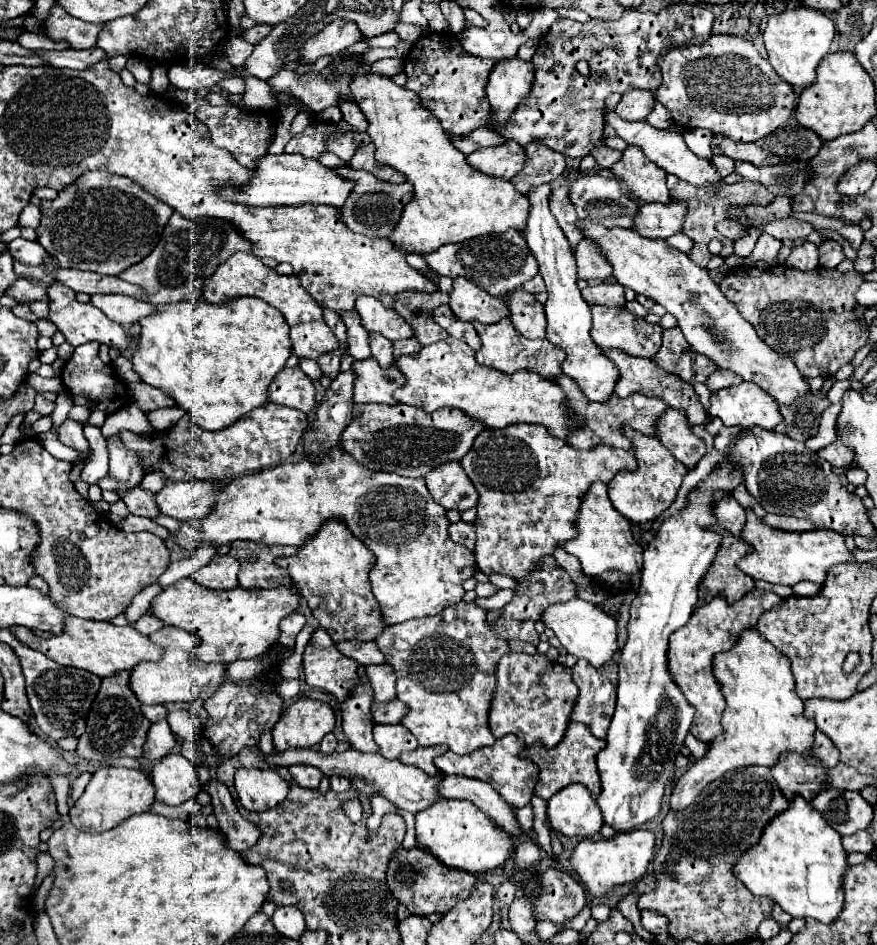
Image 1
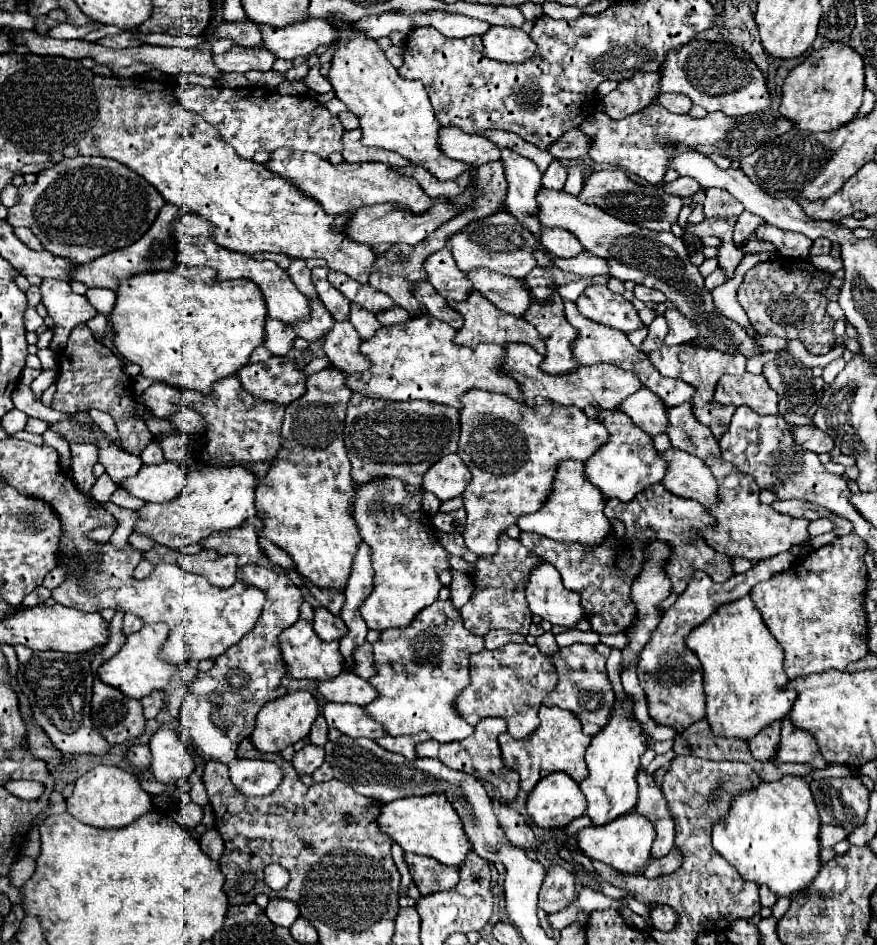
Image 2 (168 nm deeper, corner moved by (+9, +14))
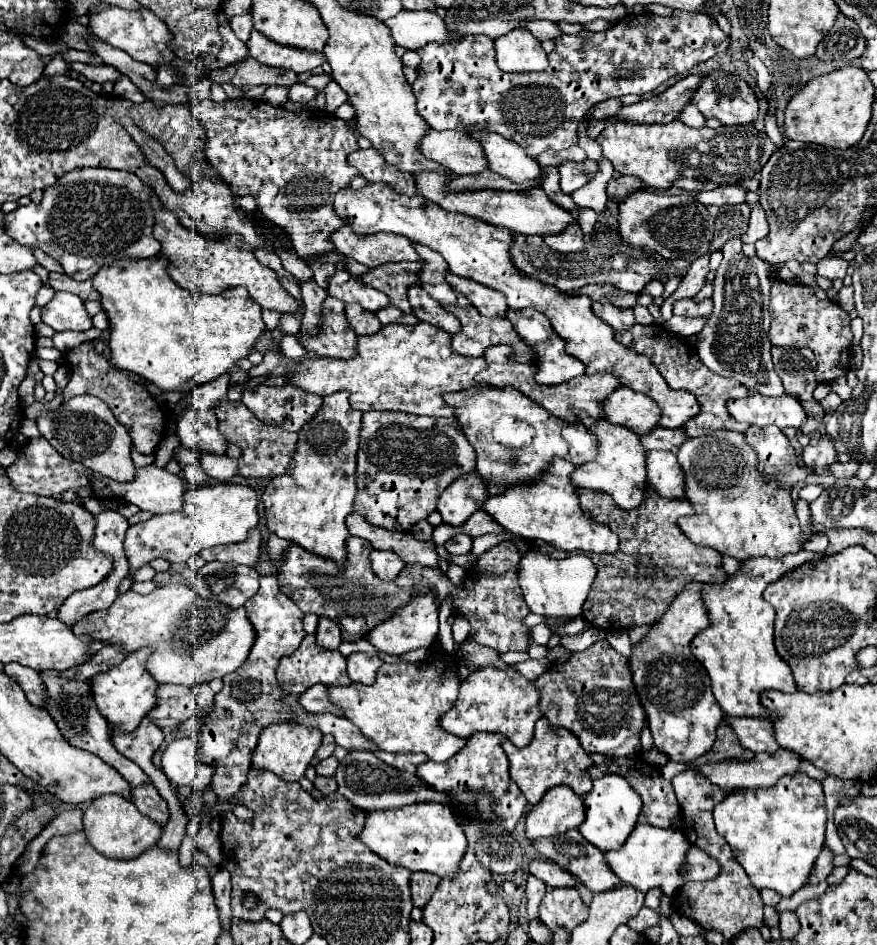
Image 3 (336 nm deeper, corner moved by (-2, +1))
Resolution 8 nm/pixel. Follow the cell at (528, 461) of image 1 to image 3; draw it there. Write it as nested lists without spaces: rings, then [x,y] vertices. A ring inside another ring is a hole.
[[[479,386],[445,394],[443,400],[455,408],[455,418],[475,448],[477,474],[489,484],[493,494],[515,482],[537,480],[553,456],[561,456],[573,464],[583,464],[597,456],[597,440],[585,426],[549,414],[519,390]]]

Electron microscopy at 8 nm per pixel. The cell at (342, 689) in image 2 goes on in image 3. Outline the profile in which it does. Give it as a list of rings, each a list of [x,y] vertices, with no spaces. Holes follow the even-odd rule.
[[[315,684],[309,690],[305,690],[299,696],[299,706],[307,712],[331,712],[331,714],[341,714],[341,710],[337,706],[331,704],[331,700],[327,698],[327,686],[323,684]]]

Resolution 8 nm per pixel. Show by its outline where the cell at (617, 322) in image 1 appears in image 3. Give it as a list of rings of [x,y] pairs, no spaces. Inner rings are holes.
[[[593,302],[591,310],[593,310],[593,314],[597,318],[601,318],[605,324],[609,324],[615,330],[627,330],[627,328],[631,328],[635,324],[631,308],[615,308],[613,304]]]

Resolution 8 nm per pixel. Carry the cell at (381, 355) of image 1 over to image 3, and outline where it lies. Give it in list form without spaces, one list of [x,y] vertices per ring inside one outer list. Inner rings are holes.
[[[347,304],[345,306],[345,314],[347,314],[347,320],[351,324],[351,328],[359,334],[359,336],[365,336],[365,334],[375,334],[379,332],[381,324],[377,320],[377,316],[369,310],[363,310],[359,304]]]

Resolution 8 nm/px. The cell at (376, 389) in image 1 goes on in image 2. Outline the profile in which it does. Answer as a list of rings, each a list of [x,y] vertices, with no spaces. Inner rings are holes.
[[[350,321],[334,323],[332,331],[324,337],[324,351],[326,357],[342,369],[346,375],[364,373],[368,369],[368,359],[360,353],[360,335],[350,325]]]

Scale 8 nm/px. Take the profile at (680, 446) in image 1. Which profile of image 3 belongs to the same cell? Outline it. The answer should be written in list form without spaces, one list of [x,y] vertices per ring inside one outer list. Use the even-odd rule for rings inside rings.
[[[621,384],[607,396],[607,402],[603,402],[603,418],[641,436],[657,426],[661,410],[645,394],[629,390]]]

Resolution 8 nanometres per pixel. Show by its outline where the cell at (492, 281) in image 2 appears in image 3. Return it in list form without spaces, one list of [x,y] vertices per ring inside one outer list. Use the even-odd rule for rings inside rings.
[[[447,272],[447,282],[461,292],[463,296],[467,296],[467,300],[483,314],[483,316],[505,316],[507,312],[507,304],[503,294],[499,294],[497,290],[491,290],[487,286],[479,286],[477,282],[471,282],[467,278],[459,278],[451,272]]]

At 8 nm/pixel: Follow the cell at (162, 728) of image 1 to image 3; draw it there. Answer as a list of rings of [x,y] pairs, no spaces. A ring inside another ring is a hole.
[[[153,784],[133,788],[133,802],[141,814],[155,820],[155,824],[159,824],[161,828],[167,824],[167,818],[169,818],[167,802],[159,796]]]

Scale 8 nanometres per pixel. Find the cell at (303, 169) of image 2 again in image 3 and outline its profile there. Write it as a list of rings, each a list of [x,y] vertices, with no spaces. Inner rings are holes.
[[[367,184],[363,190],[351,190],[351,188],[341,190],[335,196],[335,210],[339,216],[349,220],[349,224],[357,234],[393,232],[413,242],[421,242],[431,250],[443,254],[451,274],[475,280],[483,286],[503,292],[509,308],[517,308],[517,310],[531,308],[545,314],[553,330],[565,340],[567,354],[579,358],[587,366],[585,374],[609,372],[631,390],[653,398],[661,408],[661,420],[659,420],[661,428],[681,428],[689,418],[699,414],[699,402],[691,392],[671,390],[663,380],[663,376],[659,374],[659,370],[655,370],[651,360],[643,358],[643,354],[637,354],[627,346],[621,346],[615,340],[613,328],[607,326],[603,320],[595,318],[595,314],[591,312],[589,296],[567,296],[555,290],[555,286],[547,286],[537,278],[521,274],[511,258],[513,234],[509,230],[491,226],[467,214],[447,212],[421,196],[407,198],[405,194],[397,194],[385,184]]]

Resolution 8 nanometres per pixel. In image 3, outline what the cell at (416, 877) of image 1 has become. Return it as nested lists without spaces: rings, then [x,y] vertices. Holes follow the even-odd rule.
[[[413,872],[411,874],[411,880],[409,880],[409,884],[411,884],[411,898],[413,898],[413,906],[417,906],[417,908],[423,908],[427,902],[429,902],[429,898],[431,898],[431,894],[435,892],[435,888],[437,888],[437,884],[439,884],[439,876],[435,876],[435,874],[427,874],[427,872]]]

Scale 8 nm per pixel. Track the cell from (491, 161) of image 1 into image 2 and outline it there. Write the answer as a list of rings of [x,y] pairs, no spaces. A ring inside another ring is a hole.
[[[456,127],[440,129],[440,147],[446,157],[480,167],[500,159],[500,149],[482,135],[468,135]]]

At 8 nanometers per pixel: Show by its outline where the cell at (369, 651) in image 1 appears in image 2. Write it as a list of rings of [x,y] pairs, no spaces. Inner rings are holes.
[[[318,607],[314,609],[314,631],[320,639],[324,641],[338,641],[340,637],[348,635],[348,627],[344,625],[344,621],[336,615],[332,615],[328,609]]]

